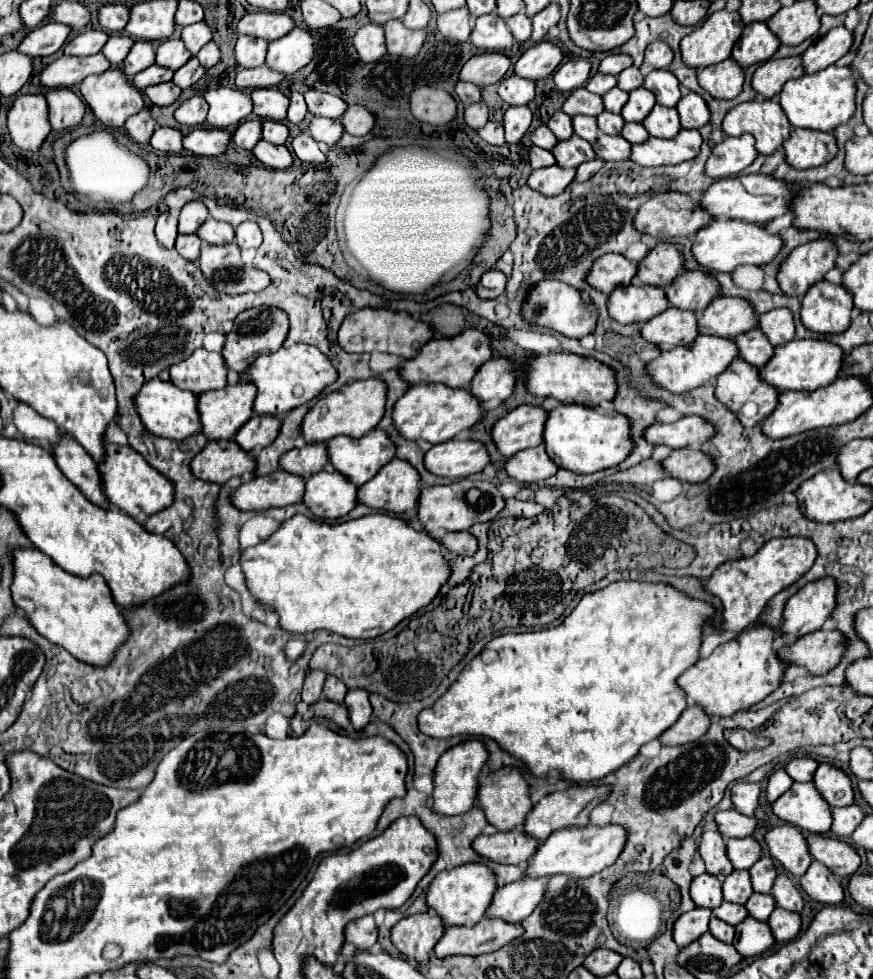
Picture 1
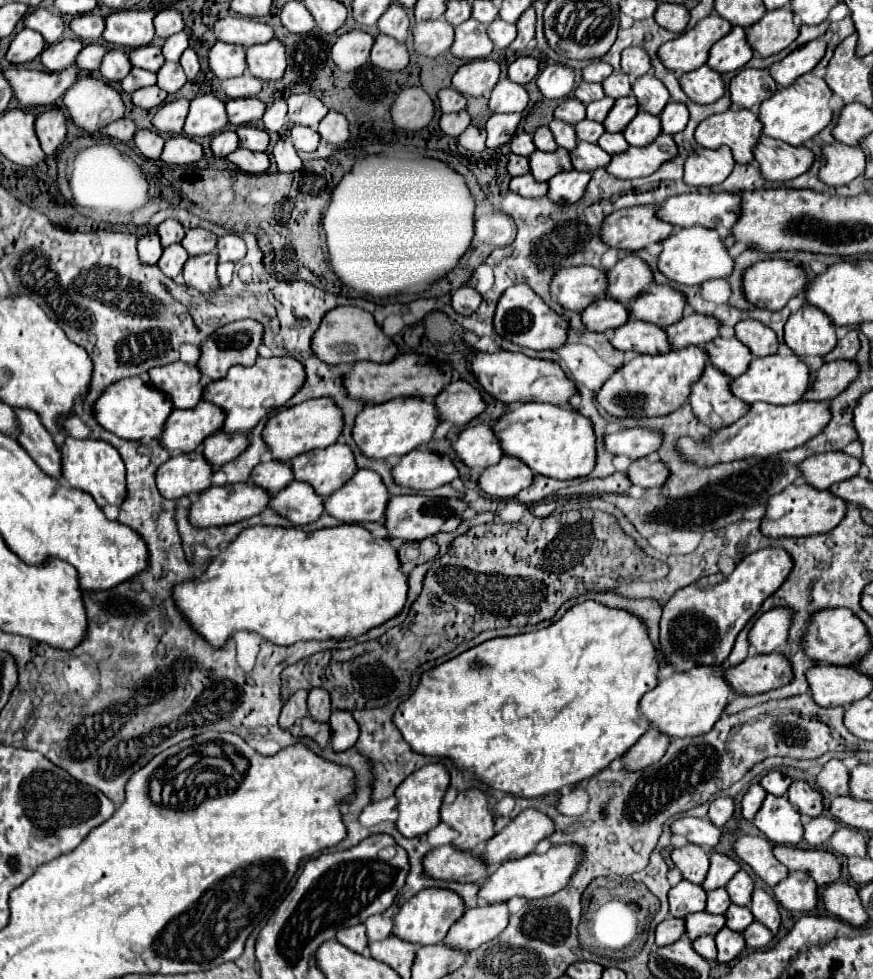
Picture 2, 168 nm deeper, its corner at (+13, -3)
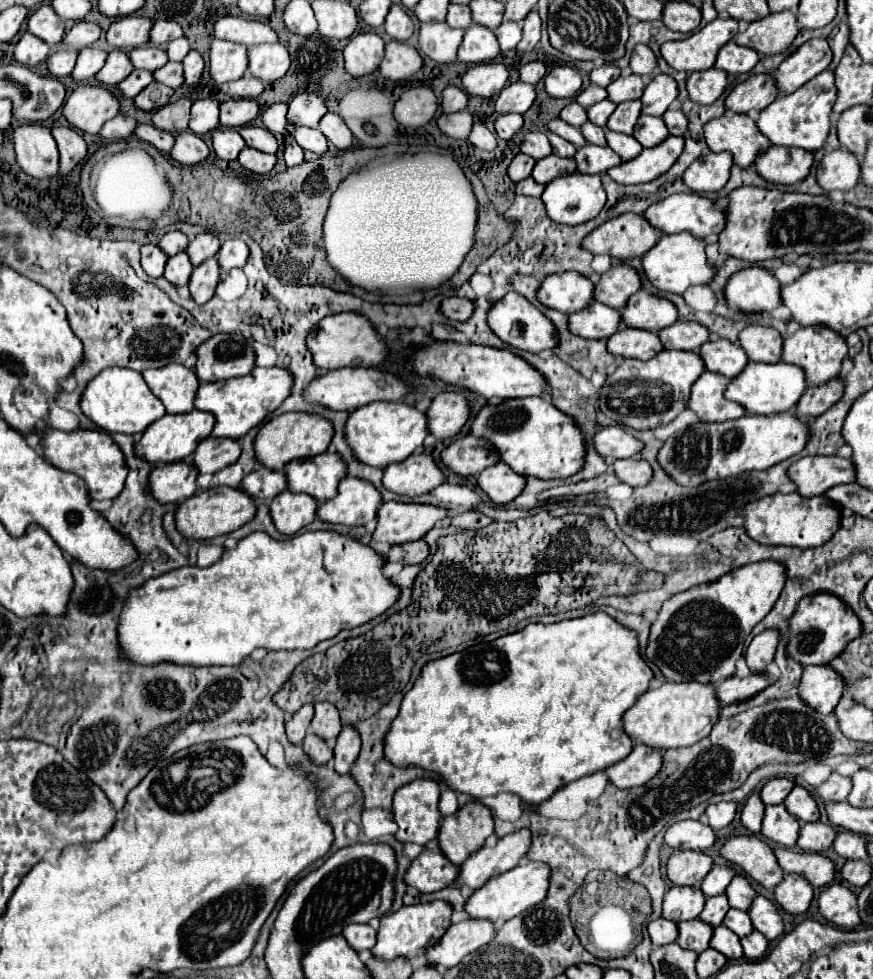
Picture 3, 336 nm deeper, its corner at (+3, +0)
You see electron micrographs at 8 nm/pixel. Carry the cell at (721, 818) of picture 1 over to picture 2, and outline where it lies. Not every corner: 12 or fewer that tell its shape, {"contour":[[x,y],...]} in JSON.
{"contour":[[697,817],[673,821],[671,831],[713,849],[721,829]]}

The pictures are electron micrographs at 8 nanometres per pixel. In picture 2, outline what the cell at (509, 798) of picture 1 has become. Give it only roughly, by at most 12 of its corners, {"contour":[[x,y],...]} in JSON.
{"contour":[[461,791],[441,819],[459,831],[453,845],[473,851],[495,835],[489,795]]}

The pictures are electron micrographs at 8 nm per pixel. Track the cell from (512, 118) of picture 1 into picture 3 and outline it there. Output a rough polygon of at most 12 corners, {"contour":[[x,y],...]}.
{"contour":[[503,114],[495,120],[495,130],[509,140],[523,126],[523,116]]}

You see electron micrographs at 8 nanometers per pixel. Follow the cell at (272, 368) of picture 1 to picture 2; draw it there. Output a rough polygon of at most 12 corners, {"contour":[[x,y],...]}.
{"contour":[[259,357],[205,385],[223,431],[249,433],[303,387],[295,357]]}

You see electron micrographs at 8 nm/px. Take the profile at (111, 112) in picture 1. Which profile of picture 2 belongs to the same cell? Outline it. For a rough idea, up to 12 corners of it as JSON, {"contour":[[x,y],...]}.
{"contour":[[95,75],[63,95],[75,125],[97,133],[125,115],[121,95]]}

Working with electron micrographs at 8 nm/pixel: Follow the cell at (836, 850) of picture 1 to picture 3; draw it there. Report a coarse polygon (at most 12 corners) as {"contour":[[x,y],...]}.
{"contour":[[773,852],[781,870],[805,876],[813,888],[835,878],[823,854]]}

